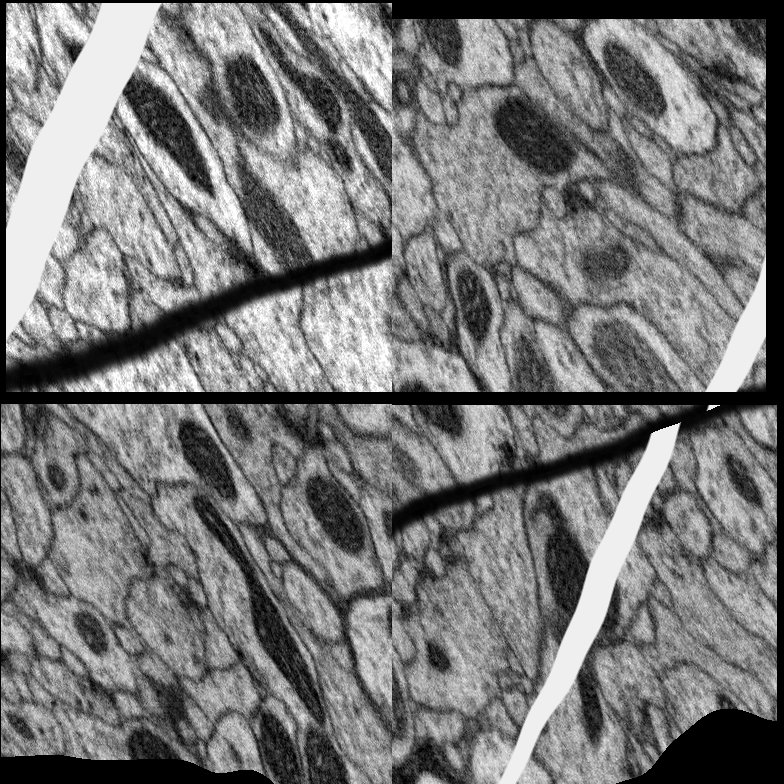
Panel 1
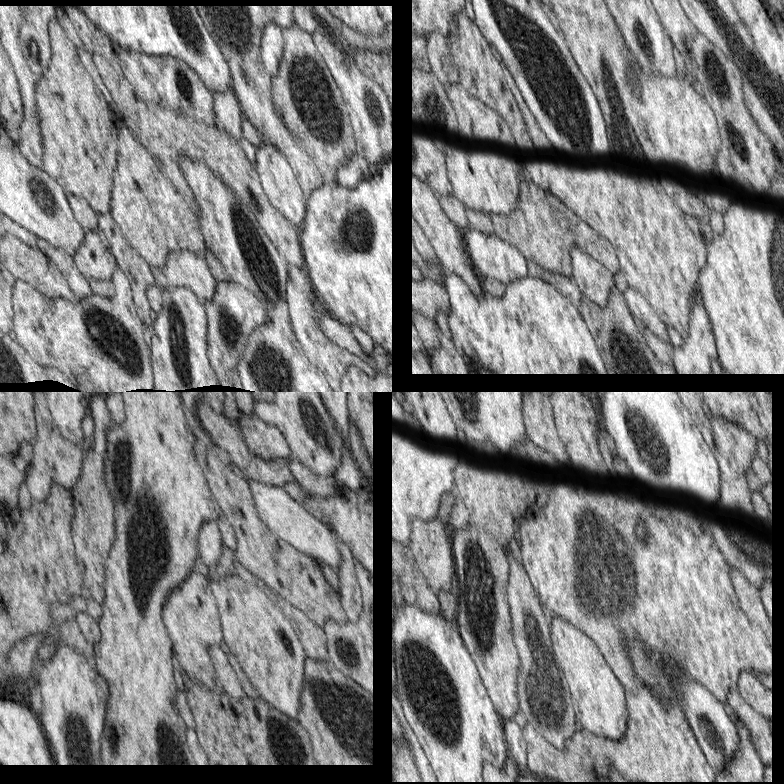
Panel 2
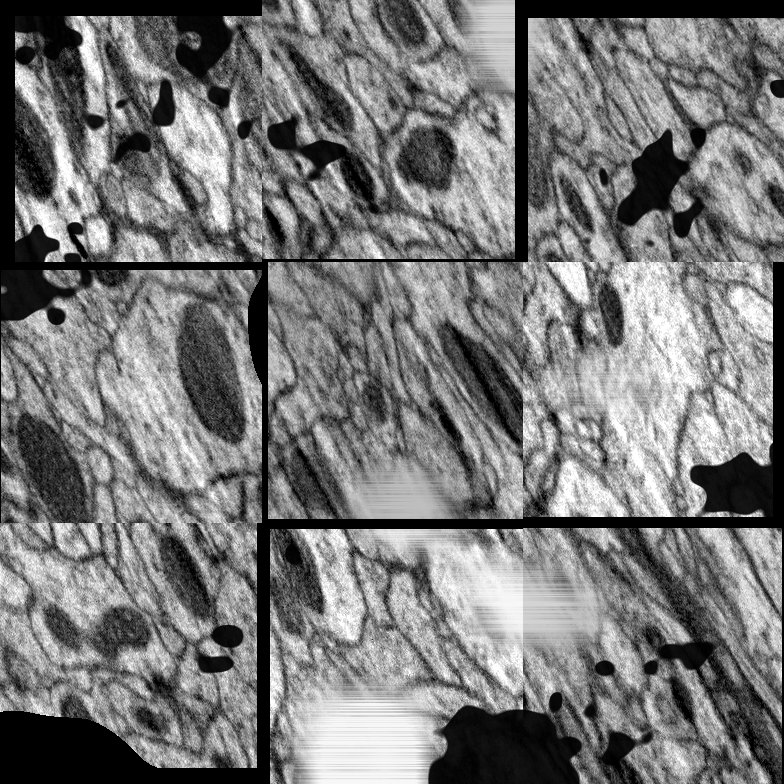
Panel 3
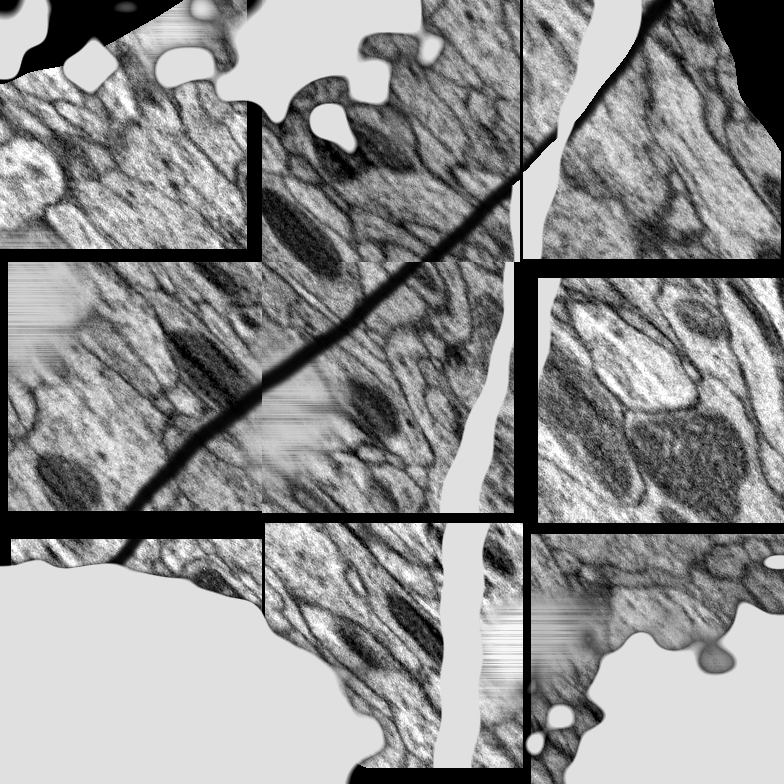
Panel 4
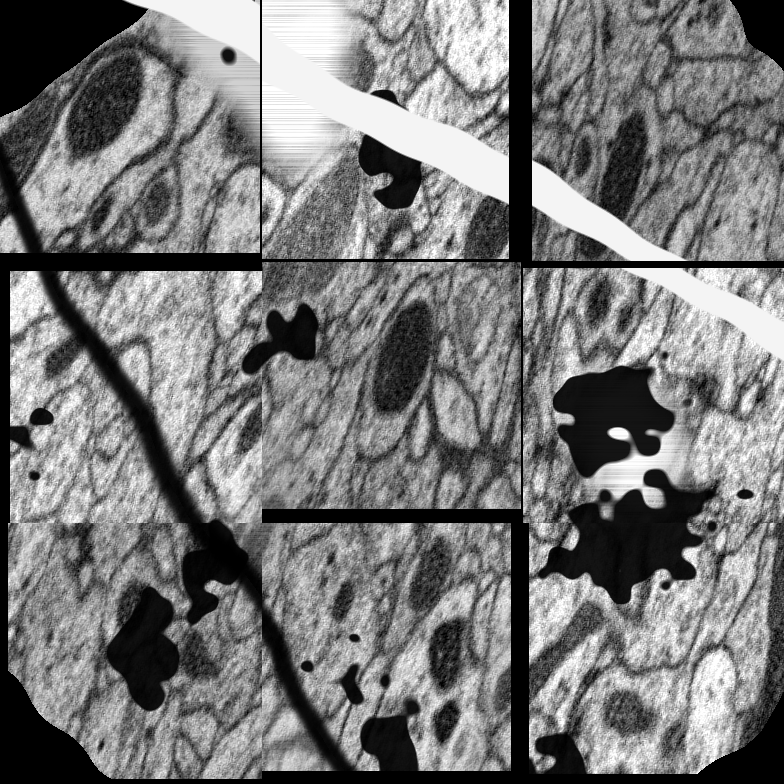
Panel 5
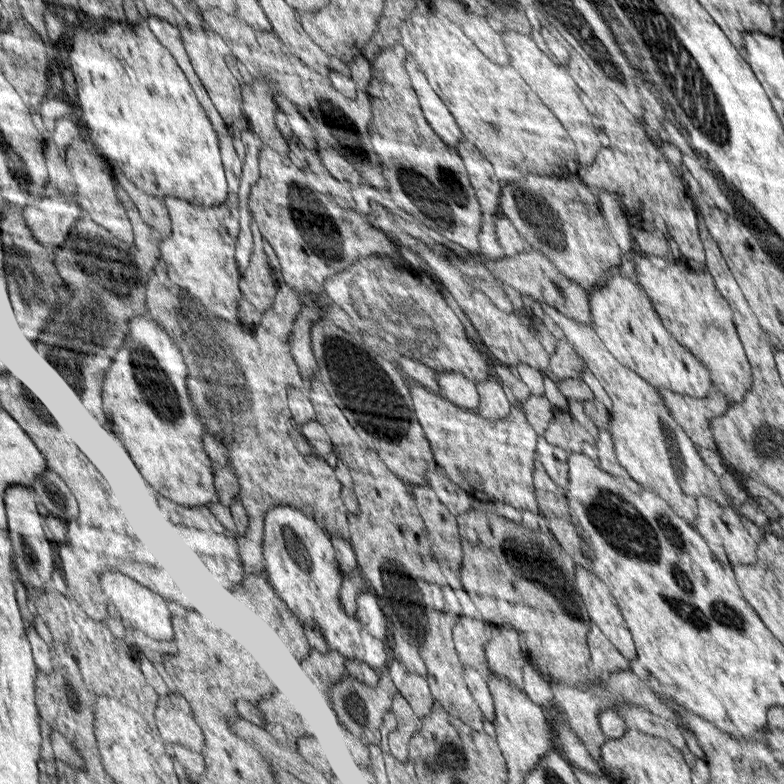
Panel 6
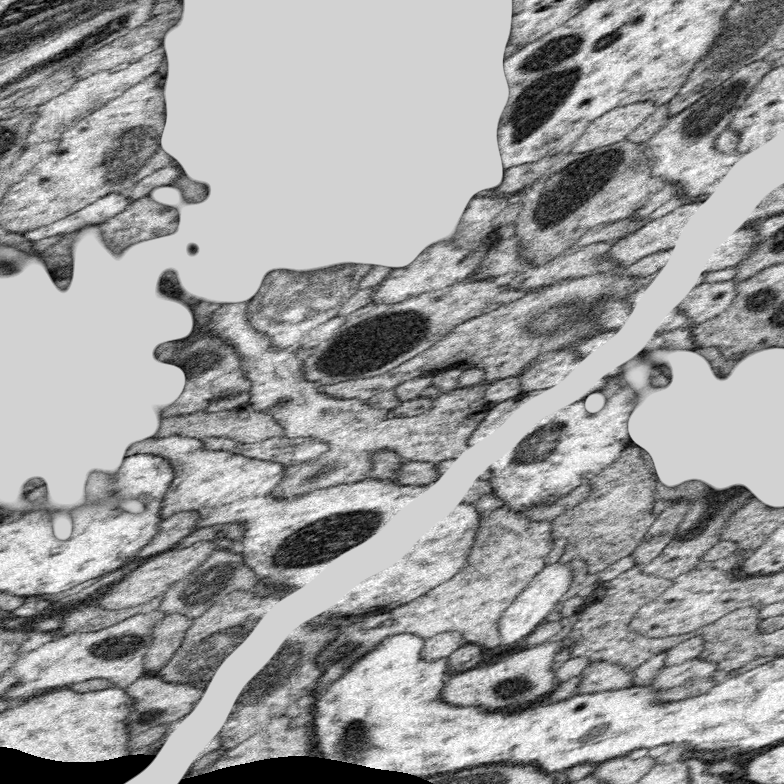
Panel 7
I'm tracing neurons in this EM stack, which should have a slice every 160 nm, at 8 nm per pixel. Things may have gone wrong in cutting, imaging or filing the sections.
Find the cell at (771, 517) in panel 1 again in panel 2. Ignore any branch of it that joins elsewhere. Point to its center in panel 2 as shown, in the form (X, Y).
(298, 409)

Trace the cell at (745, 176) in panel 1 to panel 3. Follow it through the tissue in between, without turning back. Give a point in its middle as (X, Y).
(319, 394)

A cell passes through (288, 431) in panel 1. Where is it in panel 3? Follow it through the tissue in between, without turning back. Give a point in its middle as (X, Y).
(60, 480)

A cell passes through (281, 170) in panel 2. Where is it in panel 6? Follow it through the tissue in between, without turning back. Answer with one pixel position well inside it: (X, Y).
(601, 608)

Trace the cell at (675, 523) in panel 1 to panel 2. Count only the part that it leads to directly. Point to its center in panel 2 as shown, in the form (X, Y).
(264, 441)

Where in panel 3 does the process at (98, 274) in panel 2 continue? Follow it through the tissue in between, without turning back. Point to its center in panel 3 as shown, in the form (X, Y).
(195, 676)

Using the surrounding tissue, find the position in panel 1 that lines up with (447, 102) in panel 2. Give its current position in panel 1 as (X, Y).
(14, 123)

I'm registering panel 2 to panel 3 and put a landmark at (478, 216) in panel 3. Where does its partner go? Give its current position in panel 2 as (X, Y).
(370, 300)

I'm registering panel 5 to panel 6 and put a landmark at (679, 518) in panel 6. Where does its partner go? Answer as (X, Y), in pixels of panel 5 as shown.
(499, 672)

